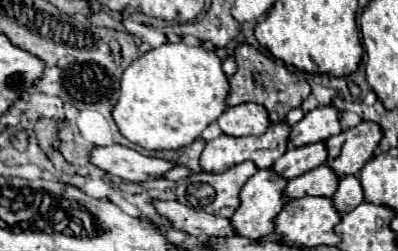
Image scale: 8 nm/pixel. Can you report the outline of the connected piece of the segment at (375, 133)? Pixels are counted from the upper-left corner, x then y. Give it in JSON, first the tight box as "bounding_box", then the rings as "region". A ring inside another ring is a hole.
{"bounding_box":[326,121,382,175],"region":[[[362,121],[354,129],[342,131],[326,141],[326,165],[338,175],[356,175],[362,169],[382,139],[382,129],[376,123]]]}

